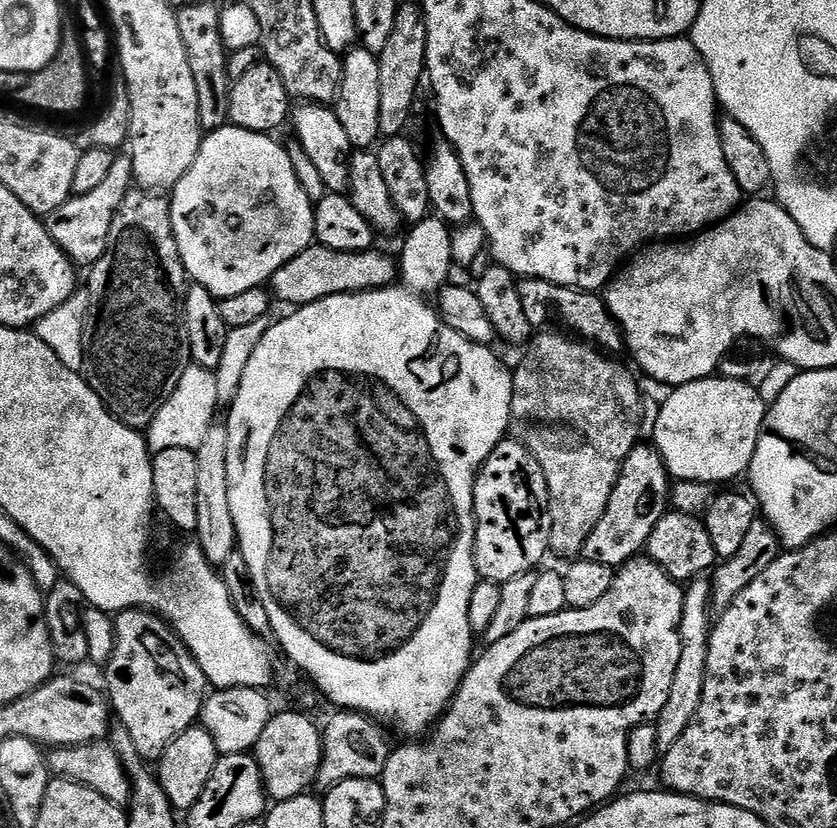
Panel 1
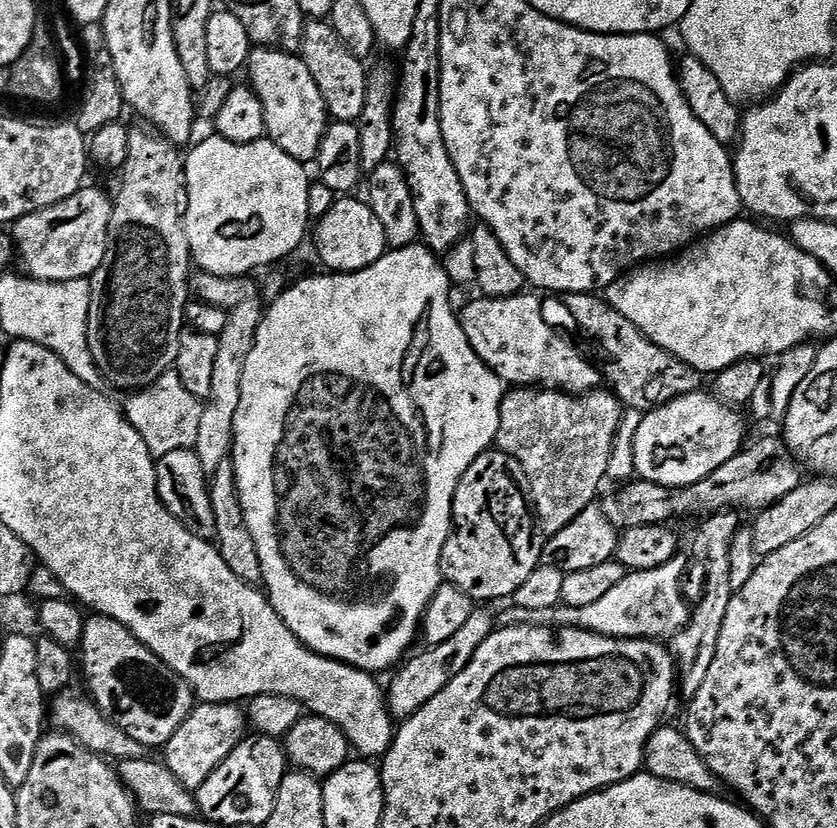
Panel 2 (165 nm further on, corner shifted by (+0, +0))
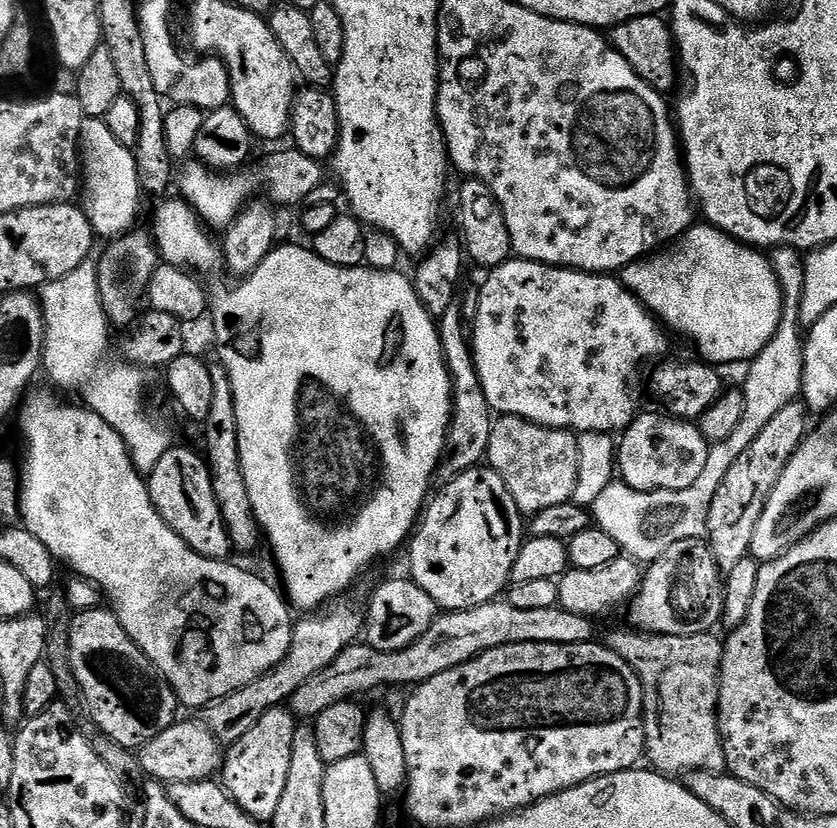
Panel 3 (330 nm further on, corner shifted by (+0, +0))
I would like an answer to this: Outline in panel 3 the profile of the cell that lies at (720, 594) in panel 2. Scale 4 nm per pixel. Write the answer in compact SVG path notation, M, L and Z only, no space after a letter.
M803 402L782 406L782 410L778 410L778 414L774 414L770 423L762 428L762 434L758 434L758 438L754 438L754 442L750 442L738 458L734 458L734 466L730 466L726 478L722 478L722 486L718 486L714 502L710 502L706 537L721 573L734 570L734 566L738 566L738 562L751 553L754 530L762 518L770 494L782 476L782 470L786 470L786 462L810 431L808 416L810 409Z

